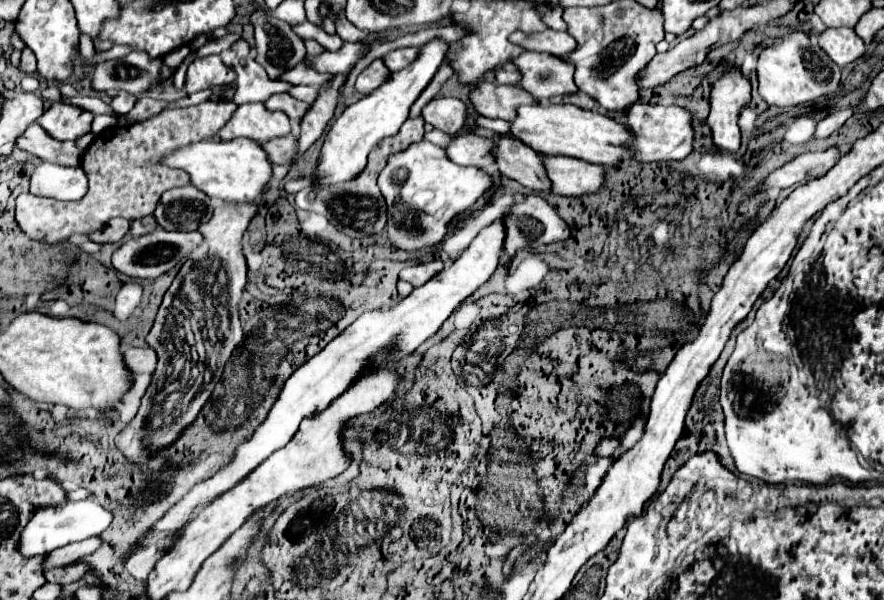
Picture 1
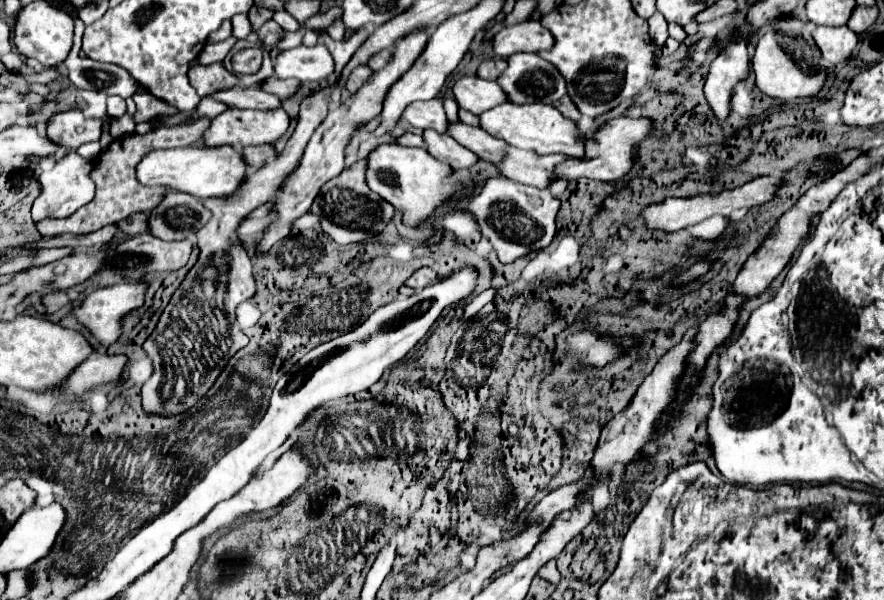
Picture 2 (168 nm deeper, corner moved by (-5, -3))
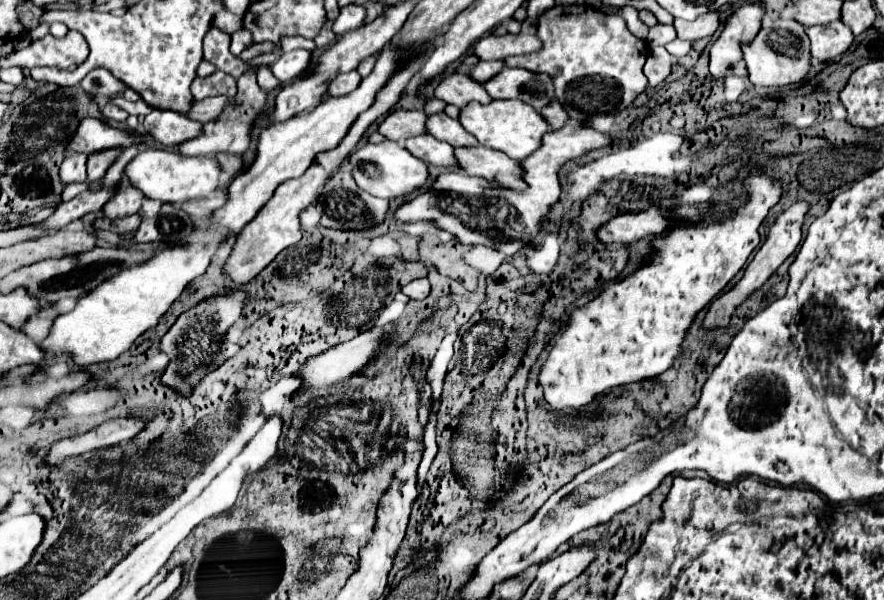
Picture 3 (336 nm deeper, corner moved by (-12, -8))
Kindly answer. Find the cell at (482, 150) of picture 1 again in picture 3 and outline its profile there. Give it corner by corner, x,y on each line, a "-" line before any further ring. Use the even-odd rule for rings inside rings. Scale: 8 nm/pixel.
419,134
413,138
407,138
405,148
417,156
419,160
433,164
433,166
441,166
441,168
455,168
455,156
451,156
453,146
441,140
435,140
433,136
427,134

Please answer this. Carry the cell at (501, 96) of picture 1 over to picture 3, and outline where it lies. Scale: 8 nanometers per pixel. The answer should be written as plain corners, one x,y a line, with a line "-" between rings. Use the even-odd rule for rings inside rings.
453,72
453,74
445,76
435,88
435,98
443,100
447,104
455,104
457,108
463,108
463,104
467,104
471,100
477,100
481,104
491,102
487,92
483,92
483,86
475,80
471,80
471,76
467,76
463,72

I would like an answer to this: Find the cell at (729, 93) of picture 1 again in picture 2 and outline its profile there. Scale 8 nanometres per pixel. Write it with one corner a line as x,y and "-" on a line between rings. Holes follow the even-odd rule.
736,41
722,49
712,61
704,85
704,95
718,121
728,121
734,85
742,83
750,73
750,57
744,41

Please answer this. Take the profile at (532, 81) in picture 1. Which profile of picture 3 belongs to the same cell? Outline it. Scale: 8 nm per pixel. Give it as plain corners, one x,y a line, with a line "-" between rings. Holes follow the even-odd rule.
503,68
499,74
483,82
483,88
491,98
517,98
537,110
553,100
551,78
523,68

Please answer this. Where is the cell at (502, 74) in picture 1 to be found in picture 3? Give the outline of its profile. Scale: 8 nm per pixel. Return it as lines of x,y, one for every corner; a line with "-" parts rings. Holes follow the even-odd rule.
503,60
477,62
477,64
475,64
475,68
471,70
471,78
483,84
483,80
489,80
489,78
491,78
491,76
495,76
497,72
501,72
501,70
503,70
503,66
505,66
505,64
503,64

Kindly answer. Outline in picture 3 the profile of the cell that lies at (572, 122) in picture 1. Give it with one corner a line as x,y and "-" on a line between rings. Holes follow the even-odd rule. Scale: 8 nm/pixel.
491,100
491,104
469,102
459,112
459,124
469,134
473,134
479,144
507,152
507,156
515,160
523,160
531,152
535,152
535,148
539,148
539,140
549,130
547,122
537,114
537,110
519,100

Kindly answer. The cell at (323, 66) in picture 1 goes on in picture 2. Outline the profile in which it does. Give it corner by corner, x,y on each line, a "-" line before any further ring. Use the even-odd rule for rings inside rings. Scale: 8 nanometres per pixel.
318,43
316,47
294,47
288,51
282,51
276,59
276,77
280,79
298,79
302,83
306,81
328,81
334,79
334,59
330,51

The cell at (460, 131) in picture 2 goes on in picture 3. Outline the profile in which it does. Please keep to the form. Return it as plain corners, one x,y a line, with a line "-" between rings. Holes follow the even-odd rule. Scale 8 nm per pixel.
439,112
439,114
433,114
433,116
427,116
427,122
425,122
425,130
427,134
435,136
437,140
443,140
451,146
467,146
467,144
477,144
477,140
469,134
469,132
463,132
463,126
449,118
445,112

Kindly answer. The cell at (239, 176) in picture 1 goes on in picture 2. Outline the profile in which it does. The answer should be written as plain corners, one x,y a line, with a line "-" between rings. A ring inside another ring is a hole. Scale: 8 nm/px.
190,145
180,149
160,149
148,153
136,167
136,175
144,185
166,185
176,191
184,191
198,199
208,197
230,197
246,181
246,161
230,145
208,147
208,145

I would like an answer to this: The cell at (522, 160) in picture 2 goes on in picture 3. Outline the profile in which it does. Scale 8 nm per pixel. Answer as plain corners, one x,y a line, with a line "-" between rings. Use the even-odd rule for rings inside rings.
461,146
455,148
455,160
469,176
497,180
497,184
507,184
507,188
523,188
523,180
519,180
519,162
503,152
483,146

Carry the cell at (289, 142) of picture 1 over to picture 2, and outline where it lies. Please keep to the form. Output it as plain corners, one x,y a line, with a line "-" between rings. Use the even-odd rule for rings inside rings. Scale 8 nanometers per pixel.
258,145
258,147
244,147
242,149
242,155
244,155
244,159
246,159
246,163
250,165
250,167
254,167
254,169
260,169
260,167
264,167
270,159
274,159
276,155
278,155
278,151
276,151
276,147
274,145

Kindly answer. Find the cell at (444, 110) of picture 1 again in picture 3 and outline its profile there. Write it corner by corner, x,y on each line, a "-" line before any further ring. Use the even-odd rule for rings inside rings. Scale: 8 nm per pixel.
393,110
389,116
379,124
379,134
383,134
387,140
403,140
417,134
423,134
423,120
427,114
423,110

